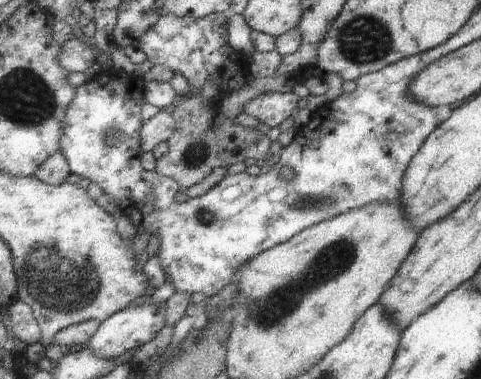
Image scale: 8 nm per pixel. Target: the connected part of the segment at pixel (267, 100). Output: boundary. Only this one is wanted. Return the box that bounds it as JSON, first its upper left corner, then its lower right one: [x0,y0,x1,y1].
[243,92,300,128]

